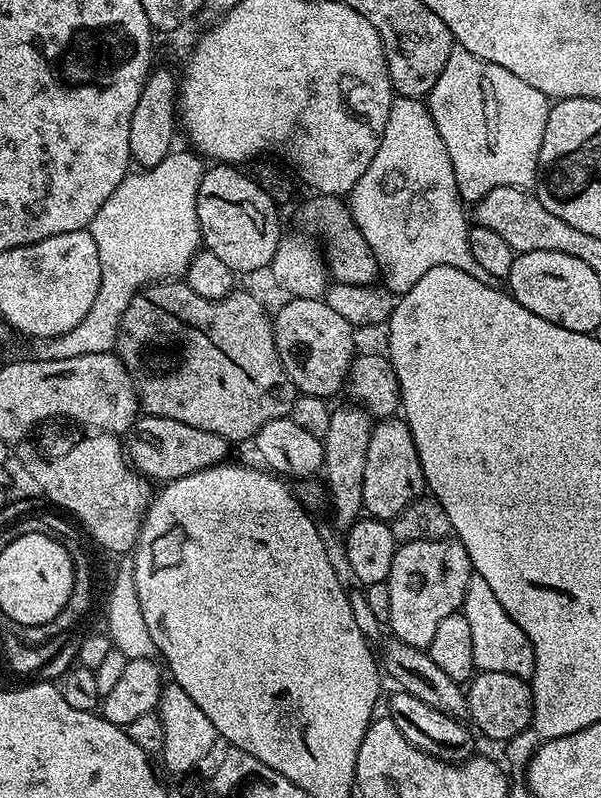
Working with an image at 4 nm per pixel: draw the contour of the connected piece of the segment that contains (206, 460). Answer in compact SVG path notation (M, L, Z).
M141 415L128 429L122 440L126 459L141 476L149 481L171 482L212 468L215 464L225 463L229 459L229 441L208 430L198 430L196 426L186 426L184 422L174 422L174 418Z

